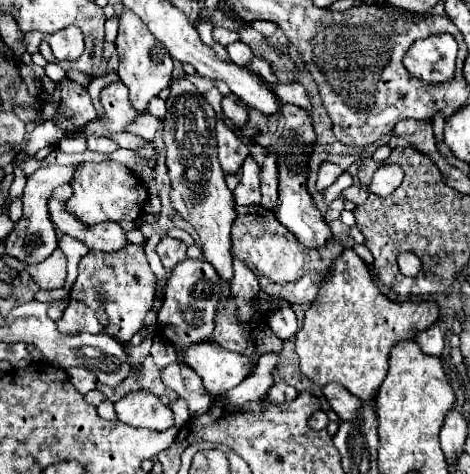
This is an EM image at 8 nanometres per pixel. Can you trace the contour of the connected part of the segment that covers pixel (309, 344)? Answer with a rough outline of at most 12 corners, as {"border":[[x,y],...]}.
{"border":[[345,249],[295,335],[301,373],[373,399],[397,341],[439,319],[393,303]]}

